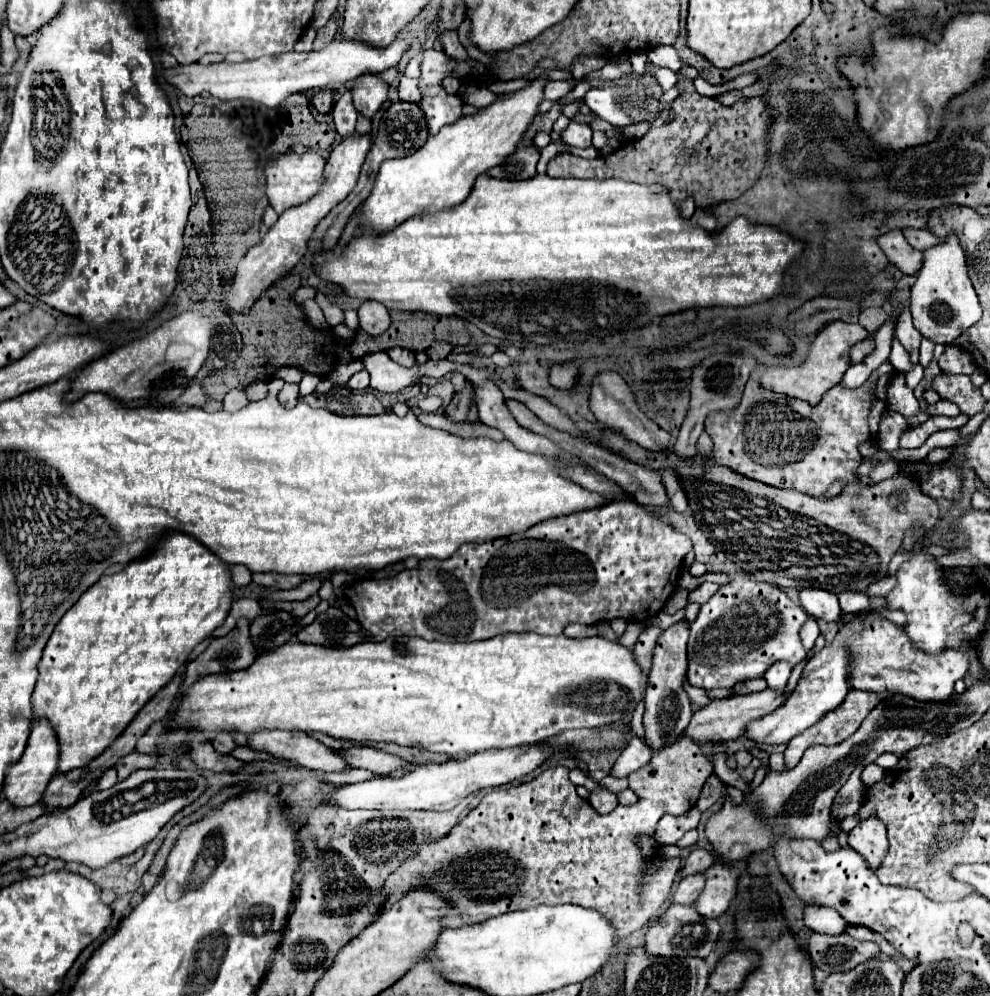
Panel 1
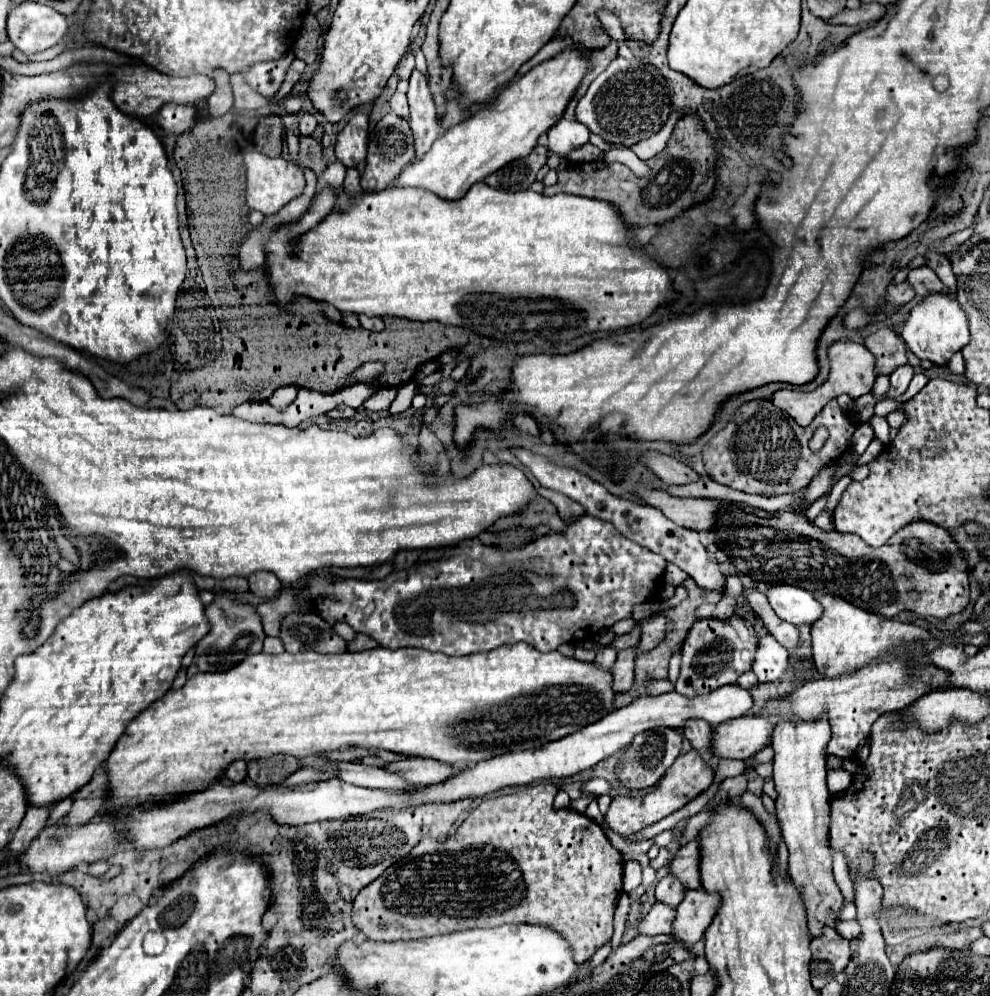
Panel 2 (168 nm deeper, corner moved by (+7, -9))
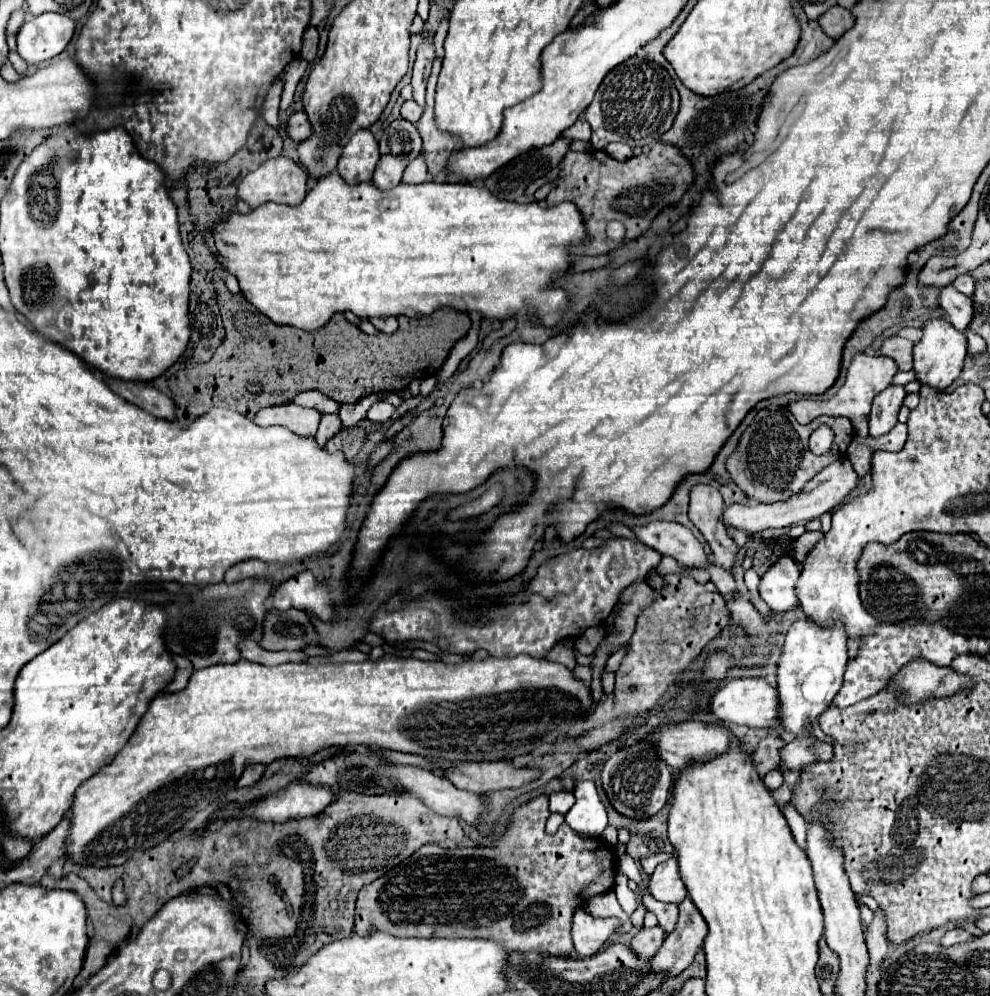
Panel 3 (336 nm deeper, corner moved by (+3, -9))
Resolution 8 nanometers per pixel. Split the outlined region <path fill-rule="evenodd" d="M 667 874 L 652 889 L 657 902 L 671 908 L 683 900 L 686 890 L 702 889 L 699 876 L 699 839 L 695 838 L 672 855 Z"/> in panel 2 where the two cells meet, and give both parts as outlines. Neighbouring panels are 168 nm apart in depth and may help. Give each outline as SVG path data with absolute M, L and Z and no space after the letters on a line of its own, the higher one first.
M695 838L672 855L667 874L673 875L686 890L702 889L699 876L699 839Z
M666 874L663 879L654 884L652 892L657 902L673 908L681 903L686 889L681 886L681 882L678 882L673 875Z

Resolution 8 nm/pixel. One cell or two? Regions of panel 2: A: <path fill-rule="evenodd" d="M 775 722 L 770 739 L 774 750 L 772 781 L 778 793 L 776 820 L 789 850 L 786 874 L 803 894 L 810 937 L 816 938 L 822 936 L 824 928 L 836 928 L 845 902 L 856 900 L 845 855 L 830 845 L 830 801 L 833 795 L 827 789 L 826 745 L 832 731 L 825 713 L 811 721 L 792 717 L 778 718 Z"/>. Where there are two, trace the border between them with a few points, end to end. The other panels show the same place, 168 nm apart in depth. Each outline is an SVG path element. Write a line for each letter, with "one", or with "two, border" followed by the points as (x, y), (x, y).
A: two, border (833, 850), (831, 852), (832, 875), (846, 901)

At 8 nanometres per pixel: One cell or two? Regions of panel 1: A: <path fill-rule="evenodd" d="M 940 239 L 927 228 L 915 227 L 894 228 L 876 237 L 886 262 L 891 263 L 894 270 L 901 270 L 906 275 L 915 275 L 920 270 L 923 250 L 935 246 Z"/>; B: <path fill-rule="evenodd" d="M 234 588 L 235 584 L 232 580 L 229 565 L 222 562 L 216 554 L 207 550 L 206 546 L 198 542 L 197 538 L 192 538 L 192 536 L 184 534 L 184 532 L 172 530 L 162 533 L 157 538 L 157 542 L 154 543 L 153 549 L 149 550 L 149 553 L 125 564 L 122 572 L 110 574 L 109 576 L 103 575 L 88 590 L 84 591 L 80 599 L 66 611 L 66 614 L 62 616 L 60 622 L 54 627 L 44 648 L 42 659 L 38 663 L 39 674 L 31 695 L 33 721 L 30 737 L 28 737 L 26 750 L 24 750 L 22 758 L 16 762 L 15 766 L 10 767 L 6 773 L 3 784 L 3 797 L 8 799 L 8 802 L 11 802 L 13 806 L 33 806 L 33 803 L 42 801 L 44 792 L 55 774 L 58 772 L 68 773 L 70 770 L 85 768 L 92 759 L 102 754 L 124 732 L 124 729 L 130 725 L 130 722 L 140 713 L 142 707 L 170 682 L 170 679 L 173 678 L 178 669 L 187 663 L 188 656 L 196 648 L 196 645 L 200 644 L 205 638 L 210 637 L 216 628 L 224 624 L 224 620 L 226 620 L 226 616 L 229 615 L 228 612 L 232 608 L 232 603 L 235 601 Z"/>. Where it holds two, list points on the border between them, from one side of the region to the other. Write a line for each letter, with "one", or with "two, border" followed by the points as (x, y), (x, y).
A: two, border (901, 229), (900, 231), (907, 243), (913, 249), (922, 251)
B: two, border (33, 719), (42, 714), (51, 723), (59, 744), (58, 771)

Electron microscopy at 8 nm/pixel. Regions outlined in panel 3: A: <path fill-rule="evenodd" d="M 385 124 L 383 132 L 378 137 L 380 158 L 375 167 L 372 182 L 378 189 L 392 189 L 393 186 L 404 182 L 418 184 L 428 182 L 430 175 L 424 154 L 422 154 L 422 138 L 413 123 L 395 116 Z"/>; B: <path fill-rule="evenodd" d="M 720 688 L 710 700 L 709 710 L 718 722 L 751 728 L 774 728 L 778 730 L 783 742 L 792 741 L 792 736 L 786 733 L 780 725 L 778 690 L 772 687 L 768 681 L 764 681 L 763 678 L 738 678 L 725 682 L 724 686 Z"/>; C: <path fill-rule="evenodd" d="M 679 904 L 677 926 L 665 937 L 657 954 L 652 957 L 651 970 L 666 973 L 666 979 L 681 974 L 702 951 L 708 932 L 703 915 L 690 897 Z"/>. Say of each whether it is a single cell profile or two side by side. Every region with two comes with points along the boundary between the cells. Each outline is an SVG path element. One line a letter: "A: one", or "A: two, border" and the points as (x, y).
A: two, border (421, 154), (404, 169), (402, 181)
B: one
C: one

